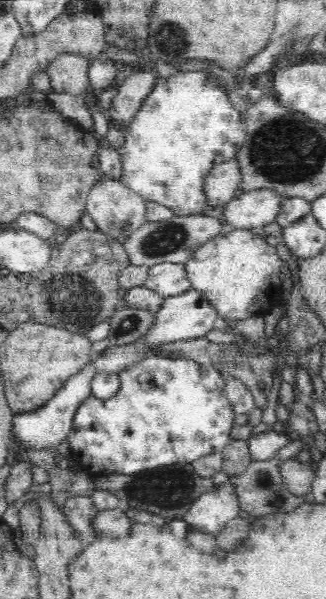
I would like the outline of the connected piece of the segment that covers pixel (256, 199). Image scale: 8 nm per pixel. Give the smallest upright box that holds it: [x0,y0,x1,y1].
[223,189,285,231]

